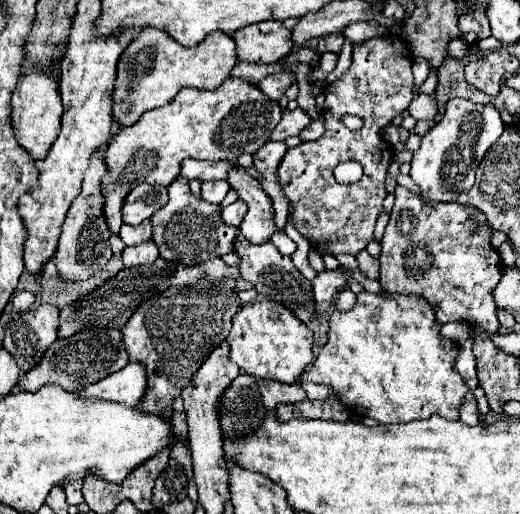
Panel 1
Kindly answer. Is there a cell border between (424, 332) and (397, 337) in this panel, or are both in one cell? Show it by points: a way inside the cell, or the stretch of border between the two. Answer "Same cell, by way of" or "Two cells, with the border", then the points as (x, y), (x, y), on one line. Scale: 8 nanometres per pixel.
Same cell, by way of (411, 336)

